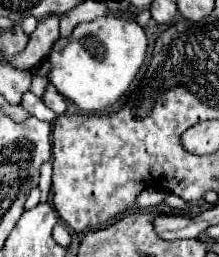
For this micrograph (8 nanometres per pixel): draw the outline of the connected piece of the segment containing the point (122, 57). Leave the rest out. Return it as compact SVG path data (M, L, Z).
M114 16L82 22L72 30L68 38L58 38L54 42L54 48L46 58L50 62L48 80L82 112L104 110L128 90L138 68L144 64L146 48L146 34L136 22L120 20Z

